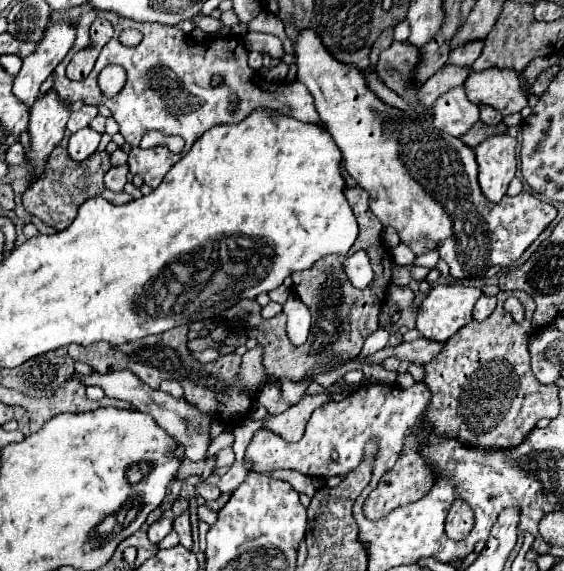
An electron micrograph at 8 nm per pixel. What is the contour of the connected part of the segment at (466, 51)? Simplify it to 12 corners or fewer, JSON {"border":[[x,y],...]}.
{"border":[[472,42],[450,52],[446,64],[470,68],[484,42]]}

